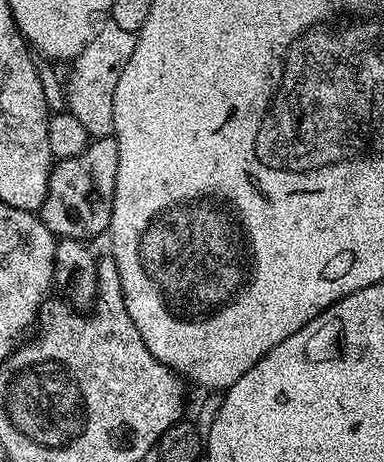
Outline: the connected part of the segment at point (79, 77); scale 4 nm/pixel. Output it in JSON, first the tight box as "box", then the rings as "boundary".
{"box":[67,23,137,138],"boundary":[[[109,23],[107,27],[104,29],[101,27],[88,41],[88,45],[76,55],[76,59],[71,61],[72,73],[68,76],[67,111],[72,112],[74,118],[78,118],[78,122],[82,122],[82,126],[86,126],[88,135],[92,138],[112,135],[114,130],[114,86],[118,86],[118,77],[122,75],[126,62],[130,62],[130,54],[134,54],[137,38],[137,33],[122,30],[117,24]]]}

